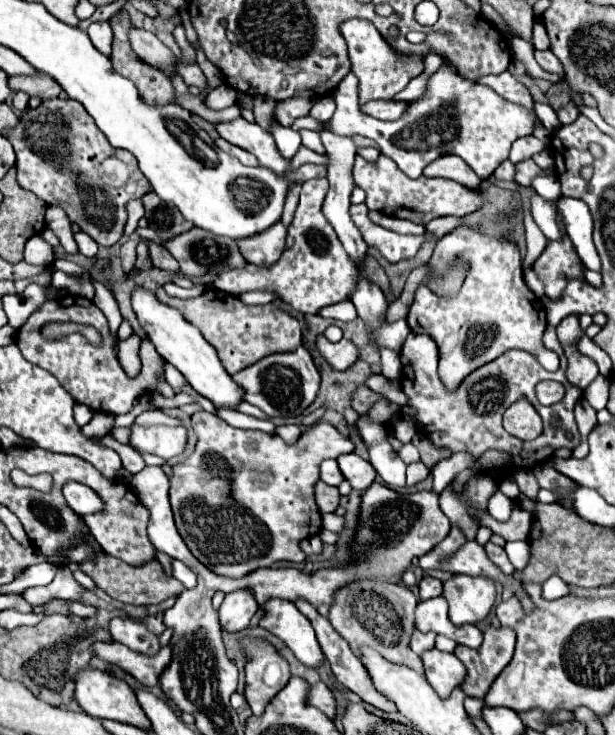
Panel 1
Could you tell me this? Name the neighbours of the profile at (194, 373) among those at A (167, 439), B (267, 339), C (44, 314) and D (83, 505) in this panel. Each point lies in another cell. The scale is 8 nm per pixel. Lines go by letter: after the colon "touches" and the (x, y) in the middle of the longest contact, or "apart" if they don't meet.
A: apart
B: touches (199, 331)
C: touches (155, 348)
D: apart

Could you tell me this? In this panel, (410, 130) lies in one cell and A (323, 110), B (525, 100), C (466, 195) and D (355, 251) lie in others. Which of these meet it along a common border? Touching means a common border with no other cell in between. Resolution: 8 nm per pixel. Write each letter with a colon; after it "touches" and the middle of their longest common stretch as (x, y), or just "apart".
A: touches (335, 106)
B: touches (504, 97)
C: touches (394, 161)
D: touches (338, 134)

